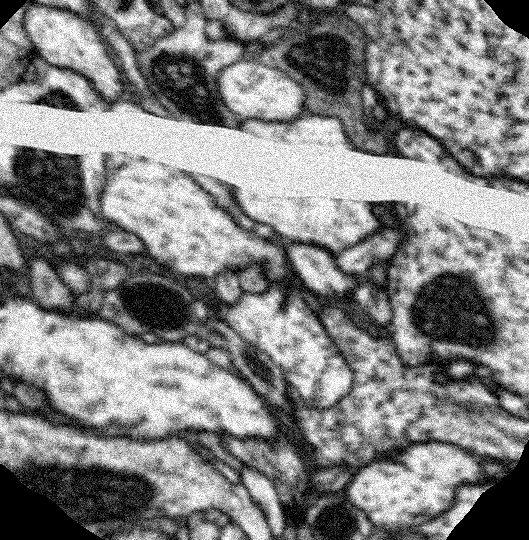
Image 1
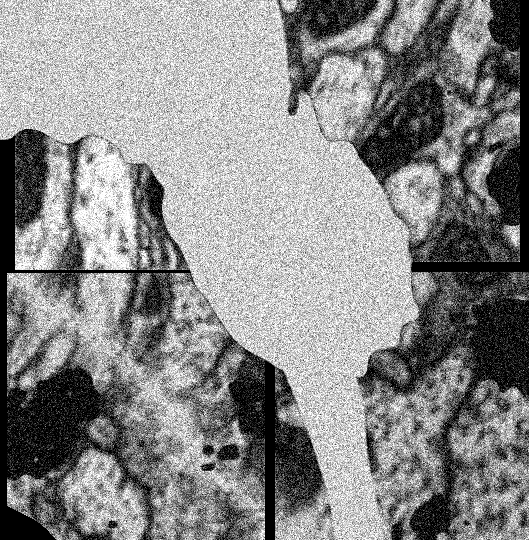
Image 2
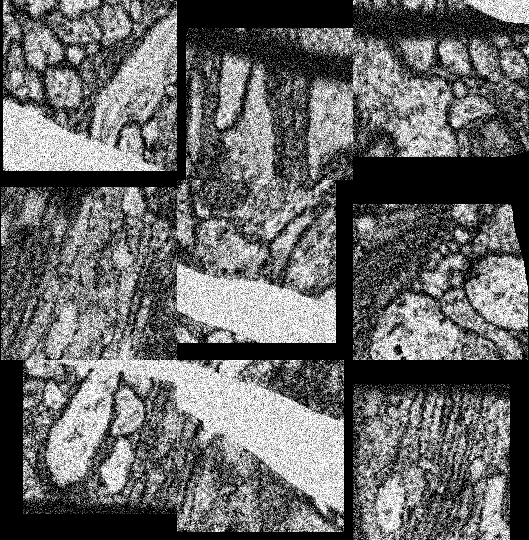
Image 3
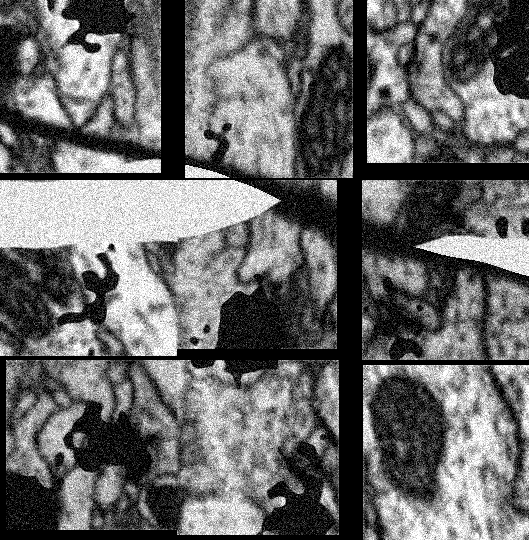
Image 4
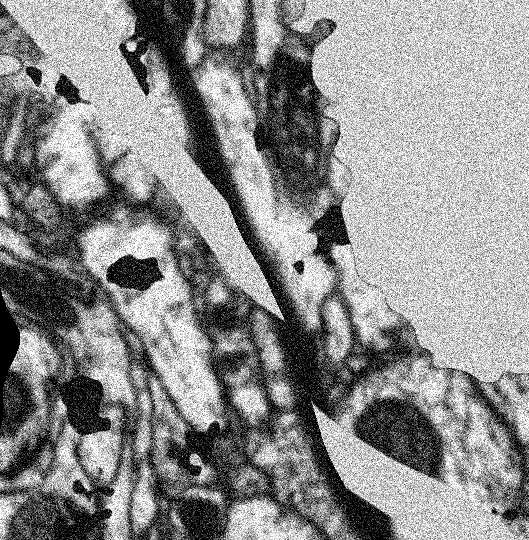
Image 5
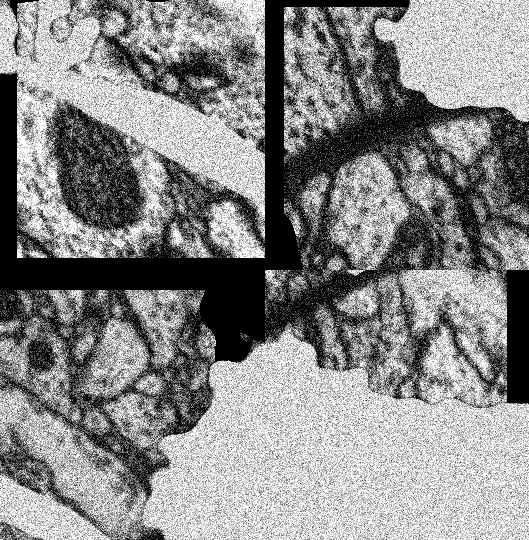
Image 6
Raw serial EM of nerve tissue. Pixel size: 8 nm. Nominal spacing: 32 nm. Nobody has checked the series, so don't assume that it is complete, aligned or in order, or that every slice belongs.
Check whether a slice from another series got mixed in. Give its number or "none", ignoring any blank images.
3

